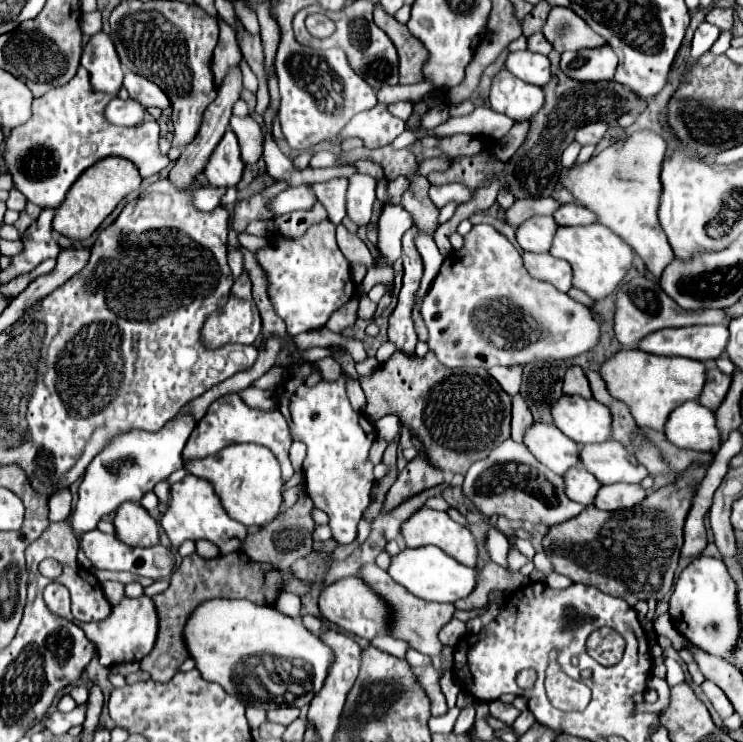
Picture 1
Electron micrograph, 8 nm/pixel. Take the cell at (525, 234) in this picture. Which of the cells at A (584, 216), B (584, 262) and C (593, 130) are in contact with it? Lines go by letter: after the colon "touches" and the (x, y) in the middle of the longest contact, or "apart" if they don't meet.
A: touches (555, 220)
B: touches (552, 239)
C: apart

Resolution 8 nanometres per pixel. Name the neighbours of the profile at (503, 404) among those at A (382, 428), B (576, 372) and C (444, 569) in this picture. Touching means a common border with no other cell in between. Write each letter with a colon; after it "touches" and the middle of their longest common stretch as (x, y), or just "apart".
A: touches (387, 414)
B: apart
C: apart

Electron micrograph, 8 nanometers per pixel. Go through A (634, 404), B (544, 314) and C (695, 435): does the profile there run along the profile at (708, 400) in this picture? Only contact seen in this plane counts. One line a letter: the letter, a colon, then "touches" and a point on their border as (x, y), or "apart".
A: touches (704, 381)
B: apart
C: touches (705, 406)

